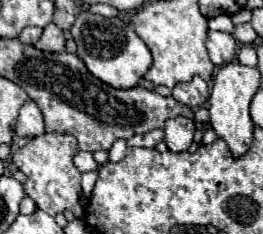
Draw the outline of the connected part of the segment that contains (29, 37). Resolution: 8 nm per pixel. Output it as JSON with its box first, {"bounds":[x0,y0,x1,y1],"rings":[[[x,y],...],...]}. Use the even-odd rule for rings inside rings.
{"bounds":[17,27,43,45],"rings":[[[25,27],[23,29],[23,33],[17,37],[21,43],[27,43],[27,45],[35,45],[37,43],[37,39],[41,37],[41,33],[43,33],[43,29],[41,27]]]}

